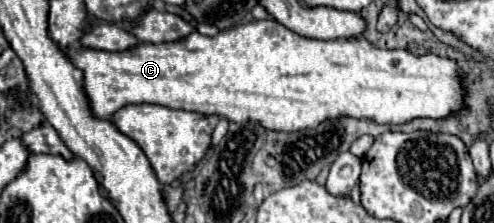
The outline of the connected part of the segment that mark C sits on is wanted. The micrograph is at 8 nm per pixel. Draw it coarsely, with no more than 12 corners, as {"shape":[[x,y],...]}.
{"shape":[[276,20],[66,48],[94,116],[160,104],[294,132],[458,112],[434,54]]}

